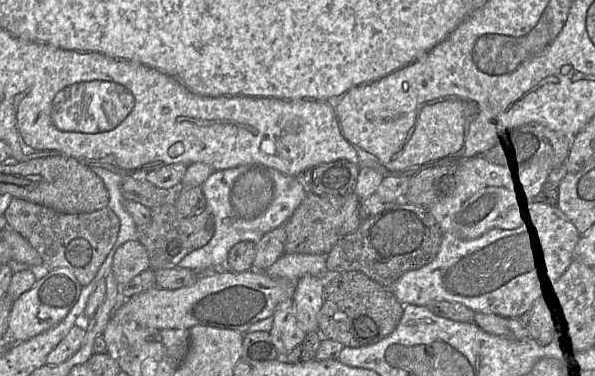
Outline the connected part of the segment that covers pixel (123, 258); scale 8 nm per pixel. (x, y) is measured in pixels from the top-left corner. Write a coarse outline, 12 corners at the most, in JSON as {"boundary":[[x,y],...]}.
{"boundary":[[137,240],[118,247],[113,272],[123,286],[151,269],[146,248]]}

